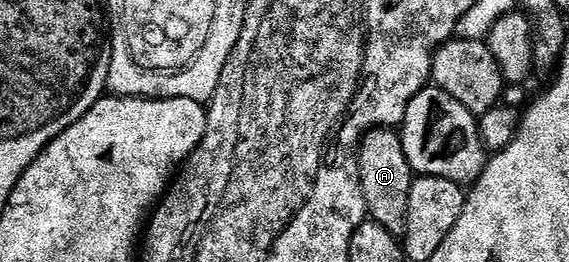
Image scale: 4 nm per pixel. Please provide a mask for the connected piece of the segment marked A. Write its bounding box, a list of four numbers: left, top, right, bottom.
[359,128,417,236]

